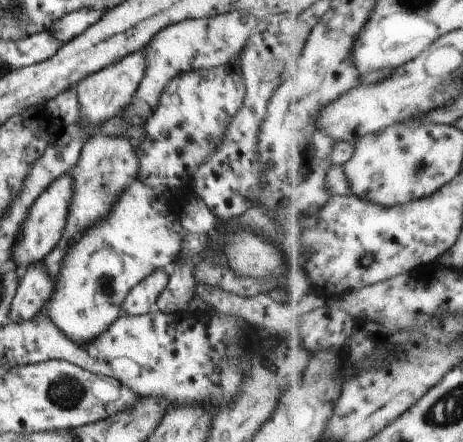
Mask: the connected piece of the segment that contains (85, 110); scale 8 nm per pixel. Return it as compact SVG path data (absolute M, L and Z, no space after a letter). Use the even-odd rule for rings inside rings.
M143 50L134 51L132 55L122 57L122 61L110 63L108 67L100 69L92 75L86 75L82 81L78 81L75 87L80 105L80 121L77 123L80 125L80 129L84 129L90 138L100 134L102 123L123 113L124 108L138 91L144 75L146 75L146 55Z

